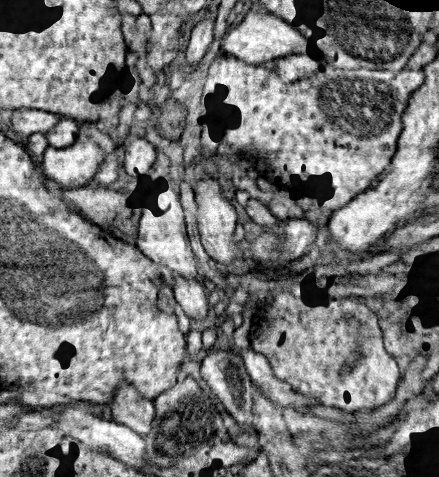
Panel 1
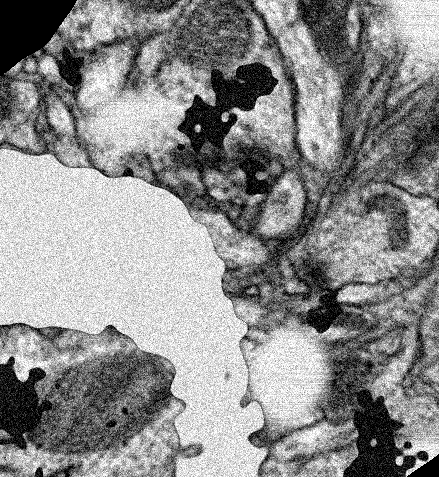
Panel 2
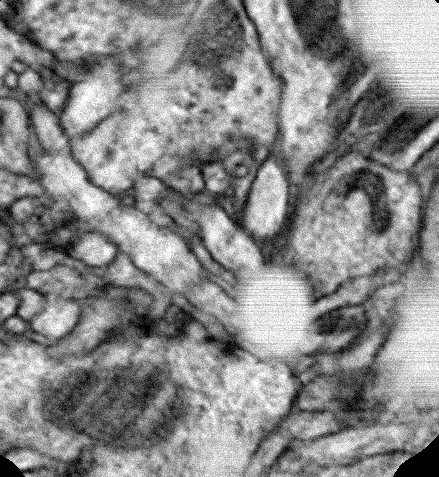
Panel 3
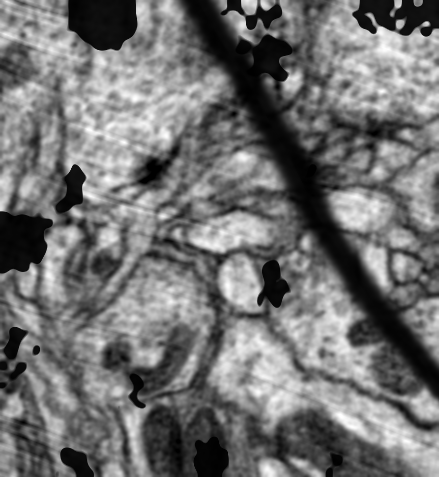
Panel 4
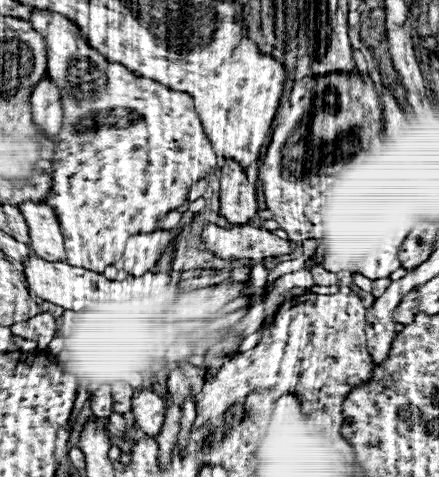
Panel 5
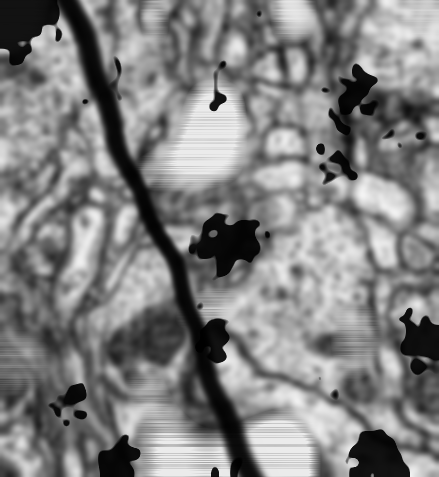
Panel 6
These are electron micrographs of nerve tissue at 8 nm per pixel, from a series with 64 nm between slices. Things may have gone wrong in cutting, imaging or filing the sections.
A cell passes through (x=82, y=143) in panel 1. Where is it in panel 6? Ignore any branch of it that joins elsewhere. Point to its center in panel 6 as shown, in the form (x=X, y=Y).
(x=232, y=52)

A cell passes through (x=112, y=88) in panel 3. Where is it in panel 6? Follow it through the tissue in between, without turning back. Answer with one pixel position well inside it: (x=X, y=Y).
(x=382, y=241)

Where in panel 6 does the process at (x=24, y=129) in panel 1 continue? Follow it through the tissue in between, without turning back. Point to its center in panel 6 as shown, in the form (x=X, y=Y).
(x=296, y=59)

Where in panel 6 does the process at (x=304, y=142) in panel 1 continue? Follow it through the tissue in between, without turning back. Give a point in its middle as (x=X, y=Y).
(x=308, y=317)

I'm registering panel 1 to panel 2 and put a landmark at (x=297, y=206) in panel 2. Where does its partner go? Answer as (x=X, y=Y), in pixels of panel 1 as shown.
(x=288, y=253)

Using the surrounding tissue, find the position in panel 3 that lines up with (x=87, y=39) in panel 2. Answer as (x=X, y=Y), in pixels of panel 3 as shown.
(x=72, y=51)

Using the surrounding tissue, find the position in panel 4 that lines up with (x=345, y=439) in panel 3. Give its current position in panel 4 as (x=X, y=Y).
(x=6, y=192)

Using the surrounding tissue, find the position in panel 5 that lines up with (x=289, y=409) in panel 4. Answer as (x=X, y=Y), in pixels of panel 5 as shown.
(x=200, y=50)

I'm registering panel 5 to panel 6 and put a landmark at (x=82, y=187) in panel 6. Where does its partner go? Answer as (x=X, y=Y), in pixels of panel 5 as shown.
(x=374, y=291)

